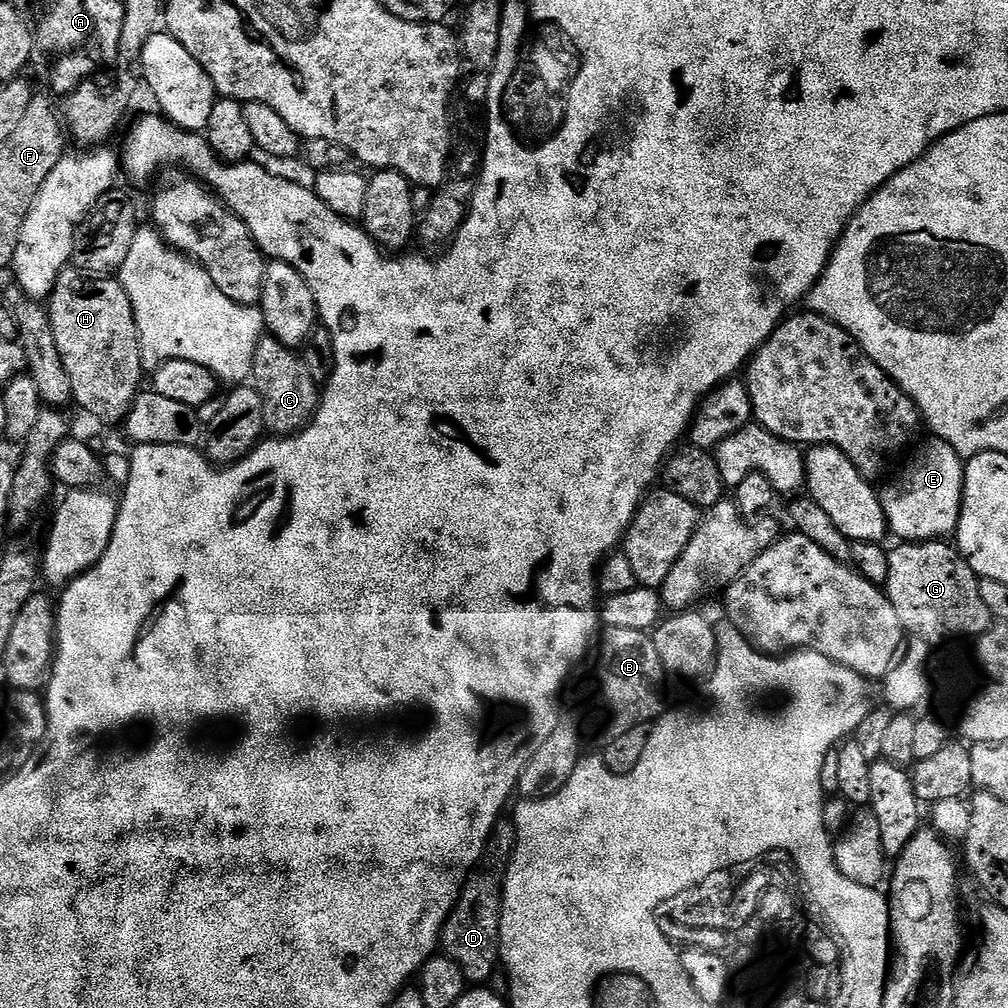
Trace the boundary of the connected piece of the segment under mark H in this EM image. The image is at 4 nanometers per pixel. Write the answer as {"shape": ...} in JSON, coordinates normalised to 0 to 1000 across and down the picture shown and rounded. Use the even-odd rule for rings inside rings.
{"shape":[[[65,268],[58,276],[56,287],[52,289],[46,305],[48,313],[52,317],[52,322],[54,323],[54,339],[58,339],[58,351],[62,351],[62,363],[65,363],[65,371],[69,371],[72,398],[74,398],[76,402],[79,400],[89,412],[96,413],[99,417],[122,418],[123,414],[127,412],[128,407],[131,406],[131,400],[135,398],[136,393],[138,393],[141,388],[141,382],[139,382],[139,380],[141,380],[142,377],[144,380],[145,369],[143,373],[143,360],[145,360],[145,354],[139,343],[139,332],[137,331],[137,323],[133,315],[131,301],[125,292],[125,288],[119,283],[118,277],[81,276],[80,271],[74,268]]]}

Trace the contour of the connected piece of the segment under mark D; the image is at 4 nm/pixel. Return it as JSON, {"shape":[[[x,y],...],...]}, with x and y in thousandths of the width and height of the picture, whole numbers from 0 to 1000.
{"shape":[[[507,813],[492,814],[492,822],[476,854],[468,860],[468,866],[460,875],[460,881],[452,893],[446,911],[440,916],[438,940],[442,947],[460,963],[461,973],[476,978],[493,967],[496,951],[496,904],[500,894],[500,876],[506,859],[506,851],[512,842],[512,819]]]}

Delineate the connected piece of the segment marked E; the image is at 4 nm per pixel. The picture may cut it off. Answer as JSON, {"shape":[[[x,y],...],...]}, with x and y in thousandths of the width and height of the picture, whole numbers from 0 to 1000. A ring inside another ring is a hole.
{"shape":[[[937,437],[922,438],[902,458],[901,465],[873,492],[881,527],[893,538],[936,537],[947,529],[952,517],[957,457]]]}

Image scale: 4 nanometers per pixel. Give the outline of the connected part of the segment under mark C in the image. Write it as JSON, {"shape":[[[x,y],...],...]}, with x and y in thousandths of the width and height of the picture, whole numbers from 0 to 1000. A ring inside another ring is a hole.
{"shape":[[[269,331],[263,332],[254,344],[248,377],[254,390],[262,396],[262,423],[267,430],[281,435],[309,421],[314,405],[317,404],[319,389],[315,378],[308,375],[308,367],[302,362],[301,352],[297,348],[285,345]]]}

